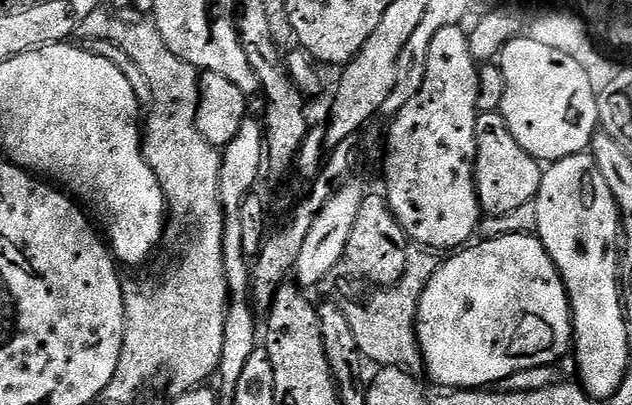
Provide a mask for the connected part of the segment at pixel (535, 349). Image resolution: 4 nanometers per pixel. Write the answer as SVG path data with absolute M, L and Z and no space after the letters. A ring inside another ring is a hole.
M518 232L517 234L505 234L504 236L492 235L491 240L483 240L472 243L462 250L456 251L448 260L440 263L433 278L425 286L425 294L421 294L419 303L419 322L415 329L419 335L419 349L423 351L423 368L436 381L441 388L478 388L486 389L488 386L498 385L510 375L518 371L533 370L534 367L549 367L558 365L558 360L563 355L570 353L573 348L573 333L571 331L571 303L567 300L567 287L563 279L559 277L559 271L555 269L553 258L545 250L538 235Z

